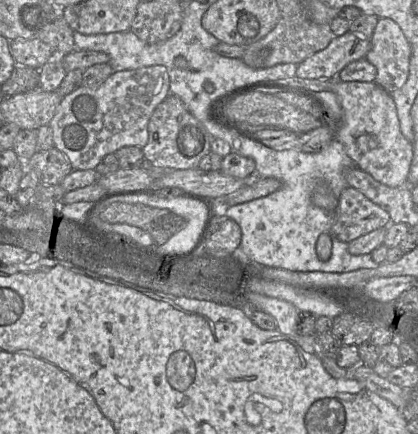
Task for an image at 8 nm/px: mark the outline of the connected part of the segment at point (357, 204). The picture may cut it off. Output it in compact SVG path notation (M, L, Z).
M347 187L338 199L330 236L349 243L376 229L387 228L391 223L388 212L359 190Z

